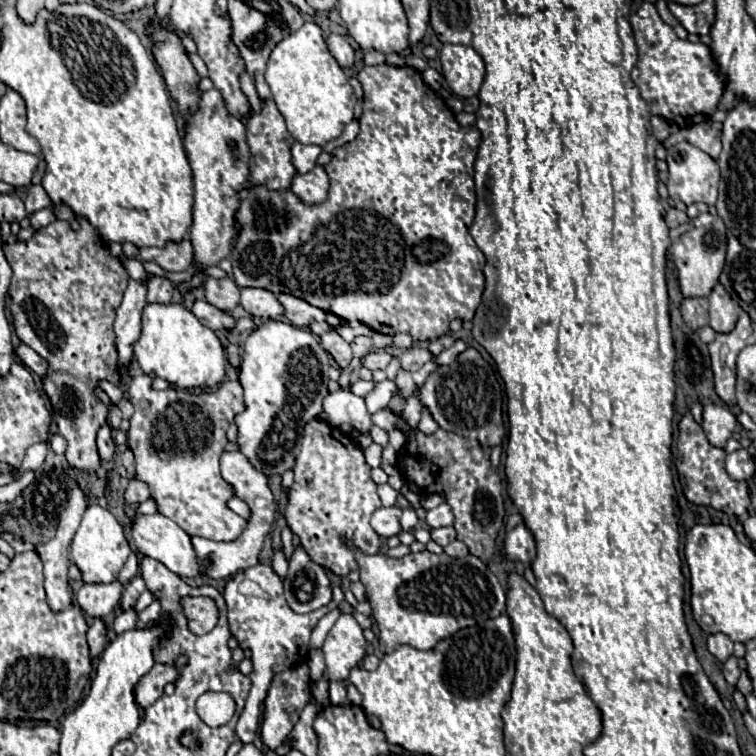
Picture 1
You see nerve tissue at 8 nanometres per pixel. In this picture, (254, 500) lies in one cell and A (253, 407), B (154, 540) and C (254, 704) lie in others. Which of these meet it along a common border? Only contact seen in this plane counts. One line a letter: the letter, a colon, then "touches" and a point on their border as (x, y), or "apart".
A: touches (252, 464)
B: touches (193, 547)
C: touches (243, 570)

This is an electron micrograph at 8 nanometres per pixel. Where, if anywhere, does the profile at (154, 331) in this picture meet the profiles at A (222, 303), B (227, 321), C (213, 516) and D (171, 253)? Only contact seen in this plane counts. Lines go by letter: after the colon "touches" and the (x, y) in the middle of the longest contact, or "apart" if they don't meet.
A: apart
B: touches (201, 322)
C: touches (198, 389)
D: apart

